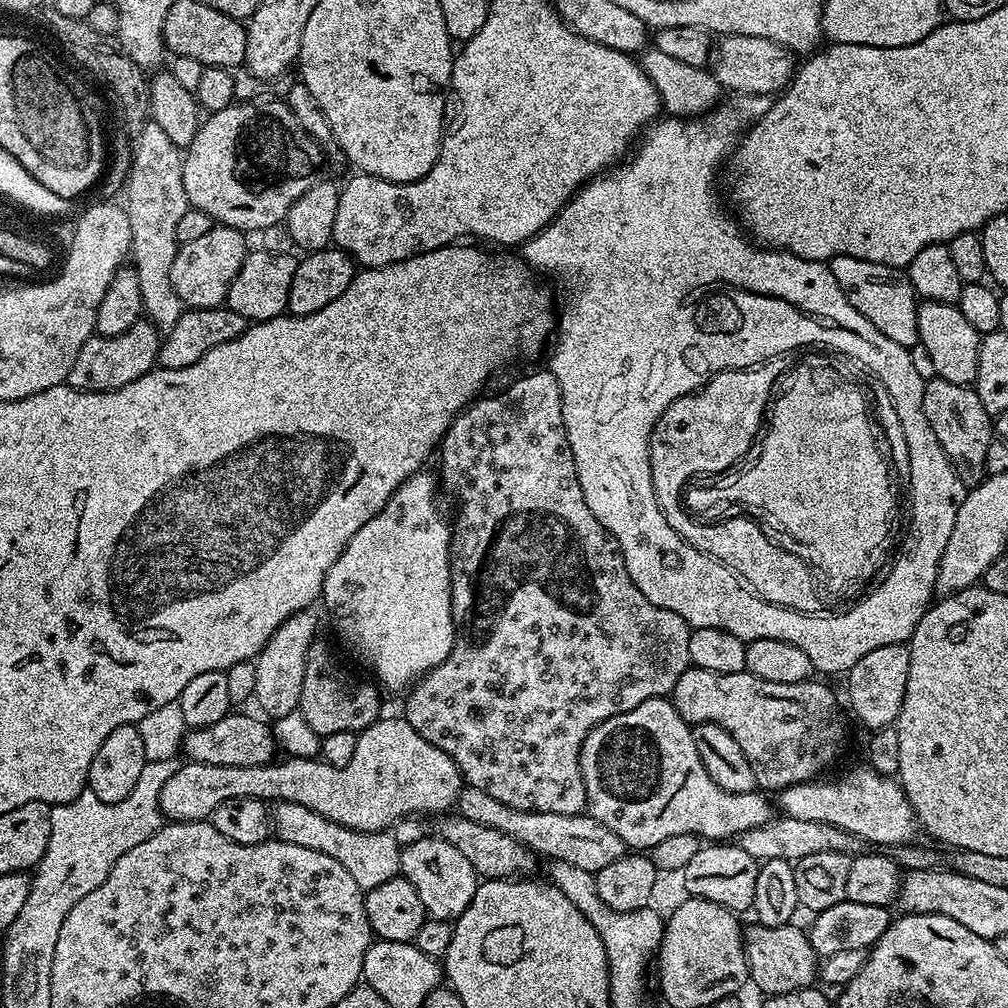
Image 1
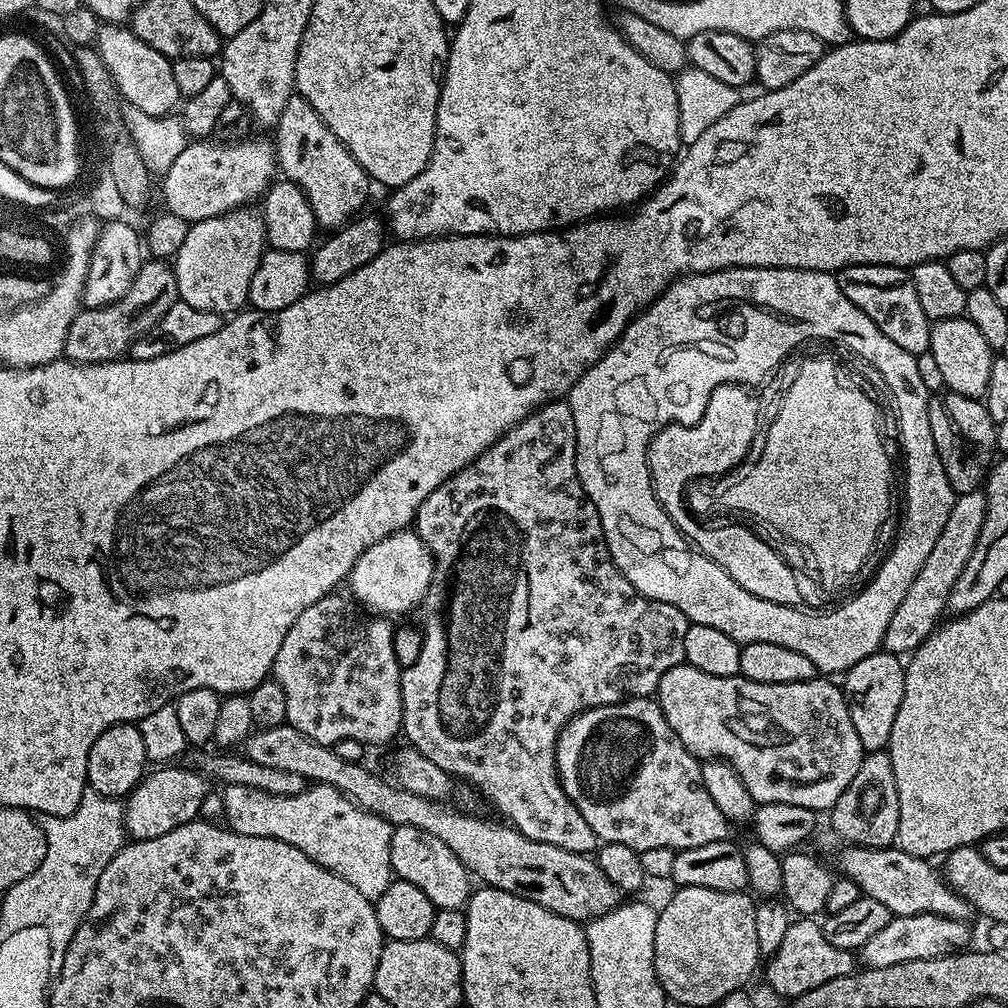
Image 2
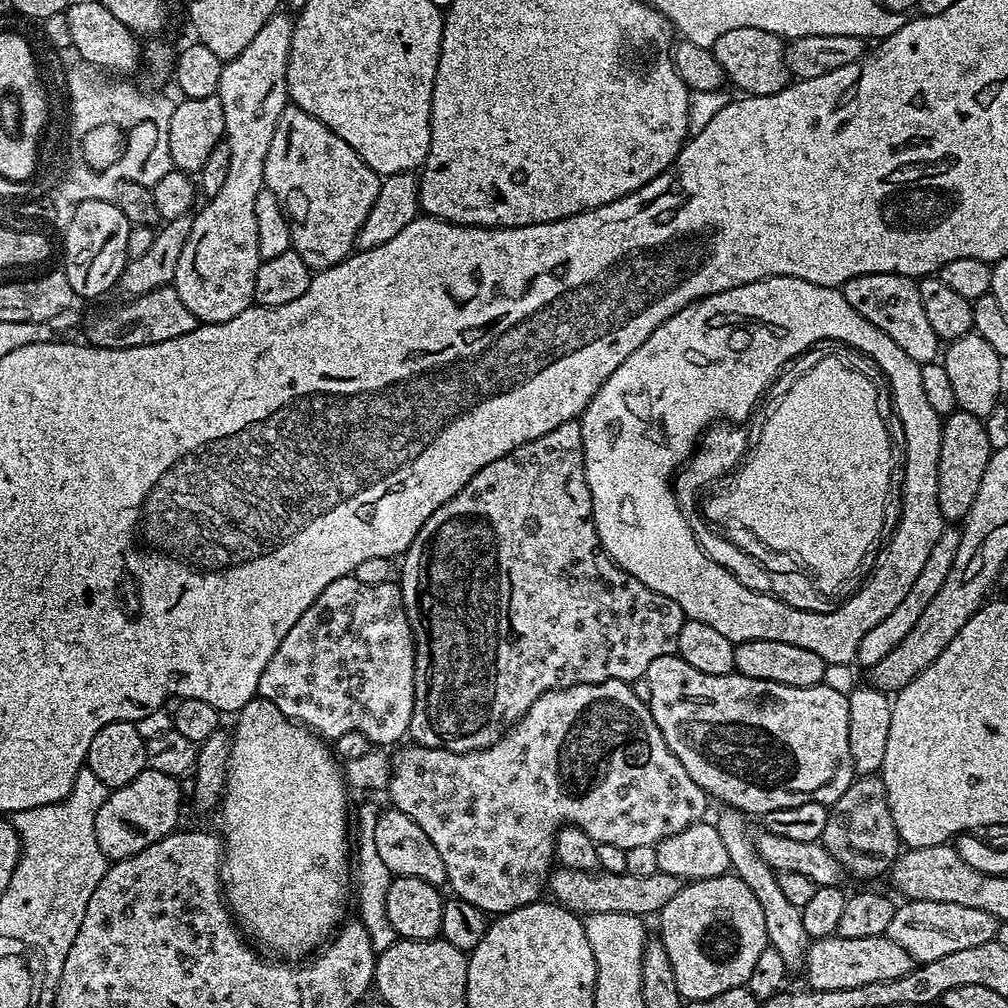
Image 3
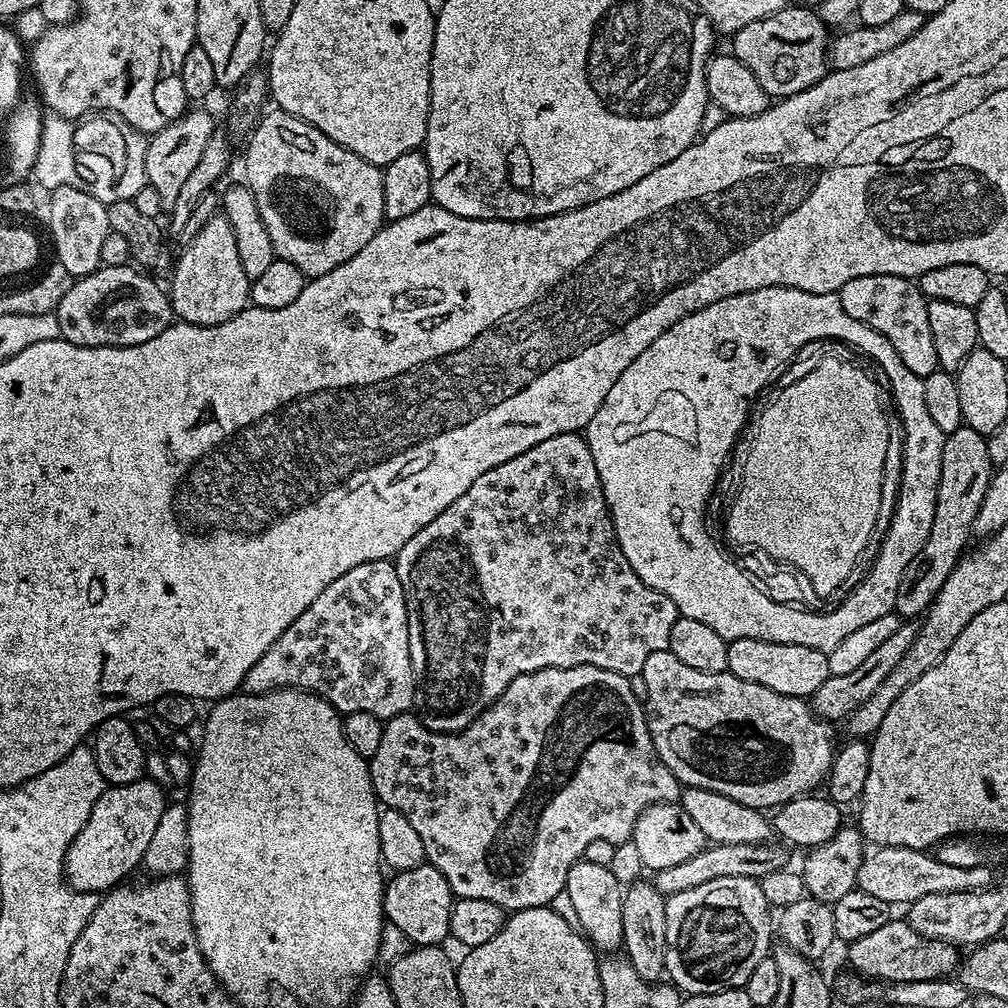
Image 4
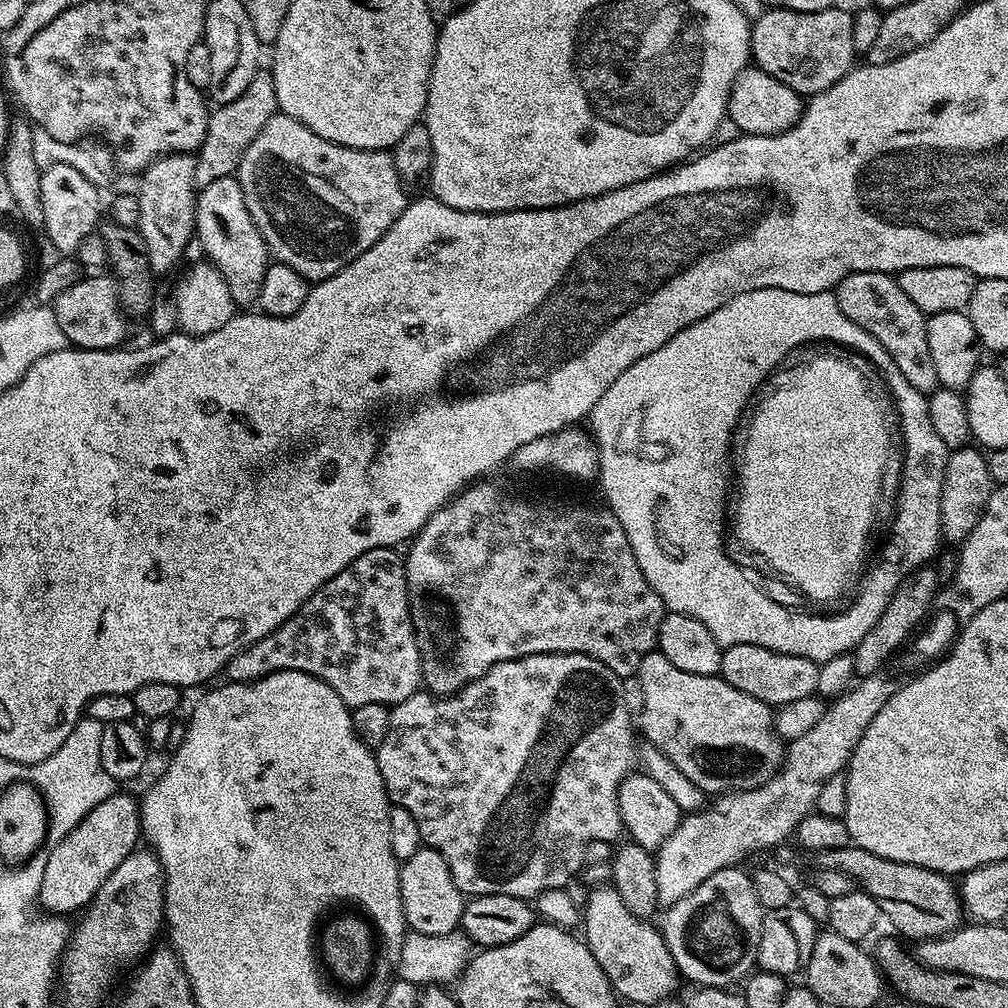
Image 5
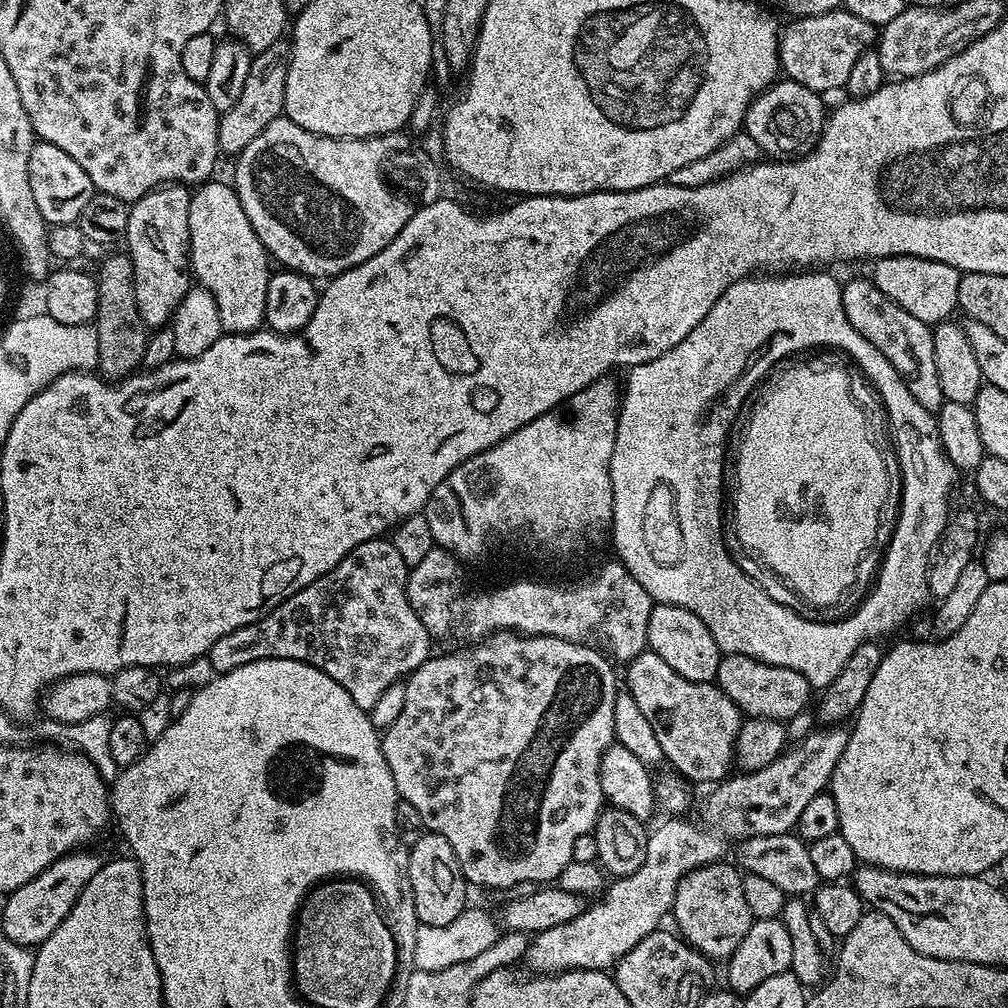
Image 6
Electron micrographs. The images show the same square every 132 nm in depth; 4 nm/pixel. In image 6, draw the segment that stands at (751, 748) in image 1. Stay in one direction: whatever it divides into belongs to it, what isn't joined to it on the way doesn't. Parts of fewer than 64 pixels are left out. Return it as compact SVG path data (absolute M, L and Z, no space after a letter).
M650 650L627 661L626 668L626 691L638 702L654 734L658 734L658 746L662 746L665 761L672 763L677 768L673 769L688 782L697 780L711 785L725 779L734 764L736 739L742 723L742 713L736 703L726 698L715 683L699 684L682 678L682 674L670 670L670 666Z

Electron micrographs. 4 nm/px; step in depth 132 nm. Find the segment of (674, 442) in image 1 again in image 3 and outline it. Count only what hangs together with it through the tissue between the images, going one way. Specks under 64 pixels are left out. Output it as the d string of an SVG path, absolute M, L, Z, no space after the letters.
M717 422L711 425L708 431L700 437L695 452L684 461L682 467L675 473L674 491L676 501L680 503L680 512L684 515L686 526L692 532L692 536L700 545L701 550L714 562L718 562L718 566L722 566L722 570L734 574L734 578L738 578L738 582L742 582L742 586L746 586L746 590L771 593L770 574L766 574L763 566L754 558L750 558L750 554L741 552L738 546L734 546L719 531L713 530L708 521L704 519L701 509L698 507L698 500L696 504L696 492L702 491L707 484L722 479L724 475L727 477L729 474L735 473L749 448L750 436L748 440L748 432L744 426L736 422Z

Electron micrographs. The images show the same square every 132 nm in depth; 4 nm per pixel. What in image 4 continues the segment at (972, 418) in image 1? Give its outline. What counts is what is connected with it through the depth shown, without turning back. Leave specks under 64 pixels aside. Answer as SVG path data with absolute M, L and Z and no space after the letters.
M962 426L945 435L938 502L934 506L934 526L930 526L930 538L926 538L926 546L922 546L922 550L914 554L914 562L906 566L906 574L902 574L902 582L898 582L898 598L894 609L897 616L923 617L938 590L942 590L942 582L950 578L954 566L969 547L968 540L973 539L974 518L978 518L978 510L982 510L982 498L986 498L993 471L988 441L982 433Z

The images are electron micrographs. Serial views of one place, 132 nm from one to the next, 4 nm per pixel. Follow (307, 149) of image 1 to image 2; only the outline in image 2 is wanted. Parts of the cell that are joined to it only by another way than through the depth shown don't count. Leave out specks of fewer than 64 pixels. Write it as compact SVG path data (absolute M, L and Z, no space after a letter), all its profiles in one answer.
M200 138L195 142L188 142L174 164L167 172L163 173L164 180L164 205L167 211L172 212L178 218L189 222L214 218L218 214L233 212L236 208L242 208L259 201L267 192L278 172L276 163L276 149L273 141L252 140L253 138L241 138L235 142L215 142L208 144L207 139Z

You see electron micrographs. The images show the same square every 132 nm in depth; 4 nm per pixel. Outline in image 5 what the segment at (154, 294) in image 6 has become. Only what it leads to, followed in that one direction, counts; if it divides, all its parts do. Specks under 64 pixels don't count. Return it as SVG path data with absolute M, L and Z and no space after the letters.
M172 152L168 156L159 156L150 167L139 173L140 189L135 193L140 219L138 227L142 234L142 242L146 242L150 266L157 274L171 273L168 271L183 258L188 243L193 243L198 195L194 182L195 169L195 155Z

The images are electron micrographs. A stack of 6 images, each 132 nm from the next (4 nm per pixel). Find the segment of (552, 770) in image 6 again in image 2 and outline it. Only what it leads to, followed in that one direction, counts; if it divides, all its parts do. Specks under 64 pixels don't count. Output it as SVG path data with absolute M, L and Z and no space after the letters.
M633 698L617 704L603 704L580 712L556 739L556 775L570 802L590 822L597 841L622 842L638 853L646 850L679 850L706 846L706 842L729 839L730 822L714 806L700 773L701 761L670 730L670 722L652 698Z

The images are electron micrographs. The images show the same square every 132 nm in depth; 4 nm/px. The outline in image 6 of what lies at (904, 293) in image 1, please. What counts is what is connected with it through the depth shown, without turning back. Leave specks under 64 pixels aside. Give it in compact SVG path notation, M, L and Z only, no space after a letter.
M871 278L864 280L852 280L843 285L842 306L846 310L846 318L850 318L850 326L866 338L873 346L878 346L886 357L886 362L894 368L914 396L926 411L939 412L945 399L942 394L942 386L938 383L938 368L934 366L934 338L932 328L924 324L914 314L902 310L878 286Z

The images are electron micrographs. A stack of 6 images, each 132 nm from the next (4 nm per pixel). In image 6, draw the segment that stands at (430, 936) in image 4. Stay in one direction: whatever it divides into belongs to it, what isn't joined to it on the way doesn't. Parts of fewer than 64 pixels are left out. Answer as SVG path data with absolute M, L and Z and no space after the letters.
M425 831L418 842L408 848L408 869L410 870L410 890L414 894L414 910L421 924L430 926L446 926L462 914L469 903L470 885L464 879L458 866L458 858L454 854L450 842L442 838L442 834Z

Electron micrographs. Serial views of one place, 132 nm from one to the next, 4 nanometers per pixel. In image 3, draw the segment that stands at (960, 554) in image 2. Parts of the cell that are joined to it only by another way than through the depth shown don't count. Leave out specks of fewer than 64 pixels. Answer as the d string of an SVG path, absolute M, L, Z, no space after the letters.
M945 527L934 550L930 550L930 558L926 558L926 566L922 570L922 574L918 574L918 578L914 578L914 586L910 586L906 598L902 598L898 610L893 610L889 616L882 618L882 622L878 622L878 626L867 631L862 642L858 642L855 663L861 664L861 669L867 670L873 668L878 662L882 662L882 658L886 658L886 654L890 654L890 650L894 650L894 646L898 646L898 642L902 642L906 638L906 634L910 634L910 629L913 628L914 622L918 622L922 610L926 610L926 606L930 606L930 601L934 599L934 594L938 594L942 582L946 582L946 574L950 574L950 566L954 566L954 554L958 550L959 541L960 528Z

